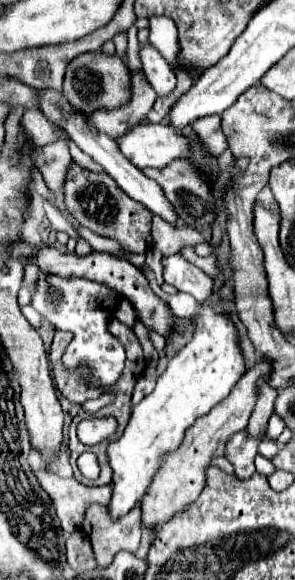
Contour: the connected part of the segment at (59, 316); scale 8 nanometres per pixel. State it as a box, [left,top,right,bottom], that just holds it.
[33,274,125,388]

